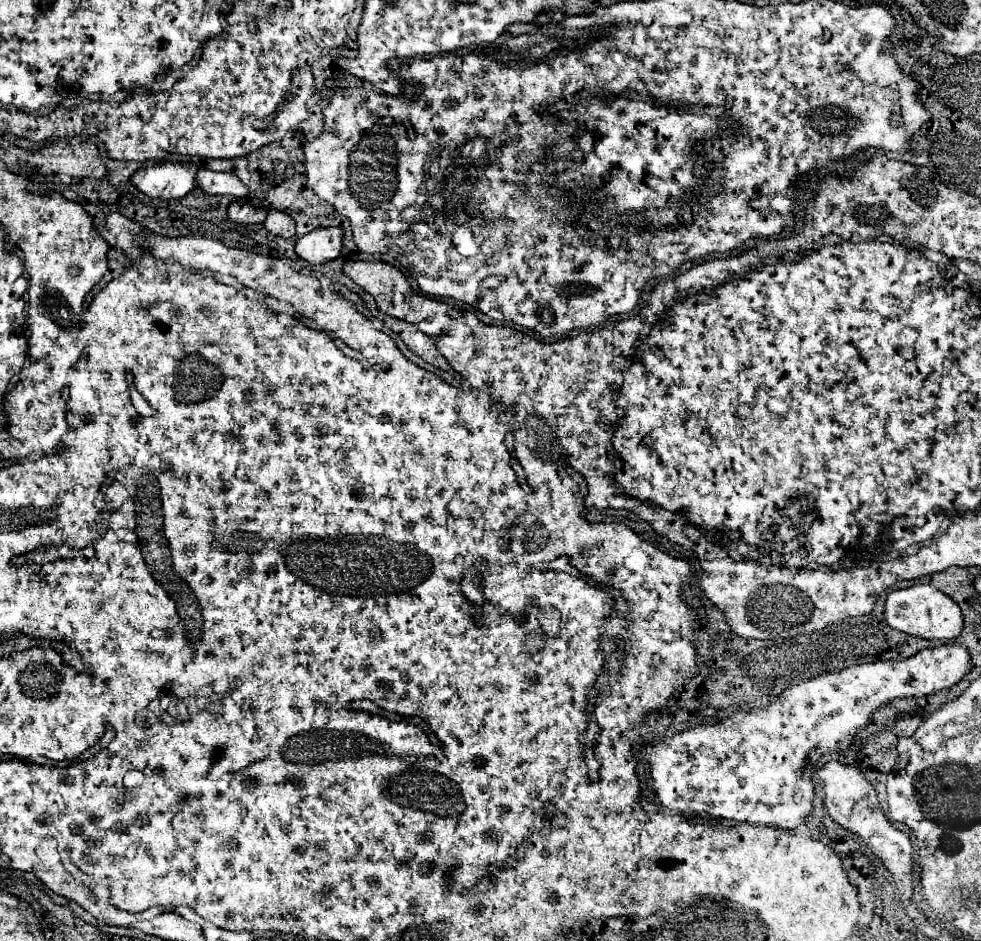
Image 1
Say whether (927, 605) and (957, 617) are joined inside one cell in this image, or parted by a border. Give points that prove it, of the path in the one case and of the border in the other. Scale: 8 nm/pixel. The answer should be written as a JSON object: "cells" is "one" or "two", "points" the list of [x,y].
{"cells":"one","points":[[945,604]]}

